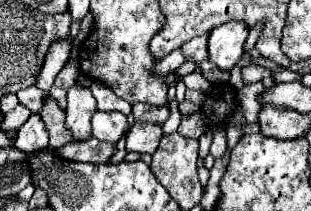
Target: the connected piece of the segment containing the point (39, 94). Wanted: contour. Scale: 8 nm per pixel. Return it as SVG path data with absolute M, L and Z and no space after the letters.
M30 86L30 88L26 88L26 90L18 90L16 96L18 96L18 102L20 102L22 106L26 106L30 112L38 112L38 110L42 108L42 104L44 104L46 92L38 90L36 86Z

